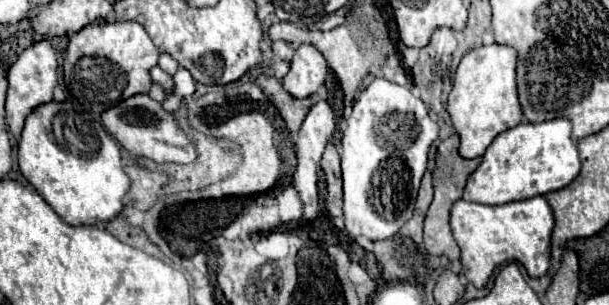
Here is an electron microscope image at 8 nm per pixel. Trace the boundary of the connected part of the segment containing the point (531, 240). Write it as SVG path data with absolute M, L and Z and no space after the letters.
M546 197L512 201L506 205L480 205L456 201L450 211L450 225L462 251L462 267L466 279L482 289L502 263L522 263L532 279L540 279L550 269L550 239L554 229L554 213Z

